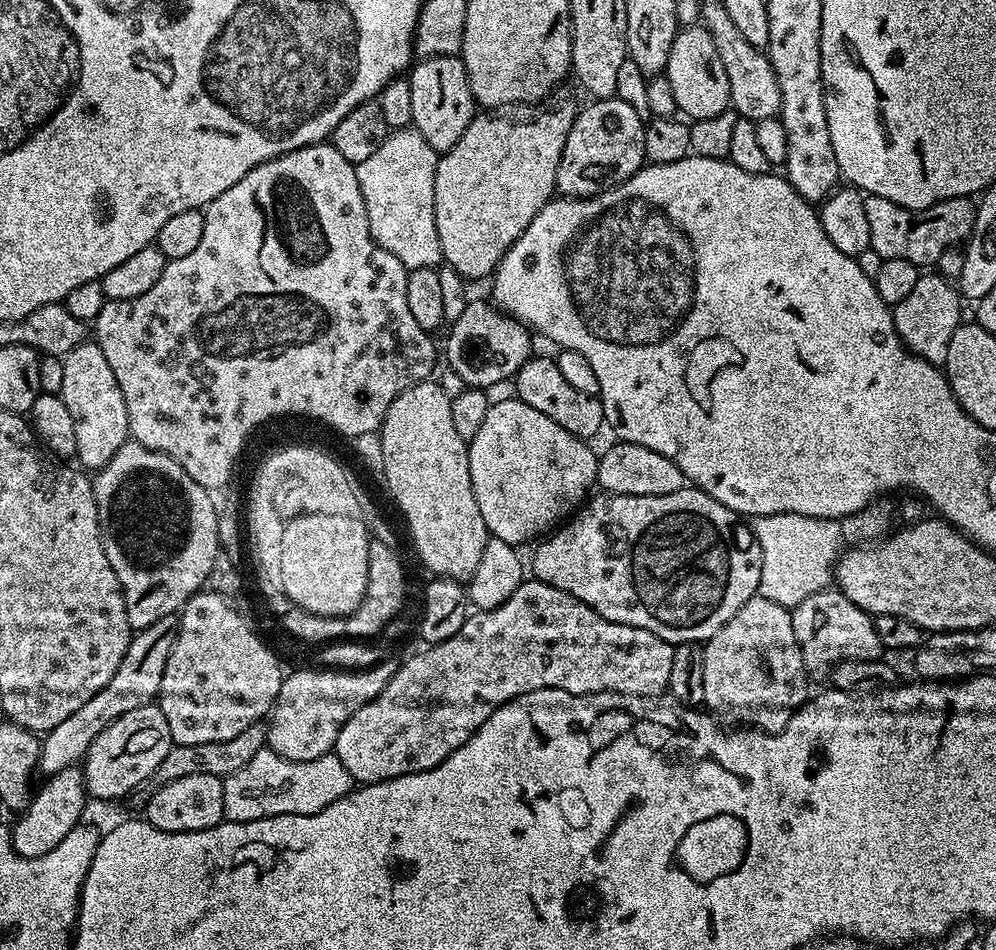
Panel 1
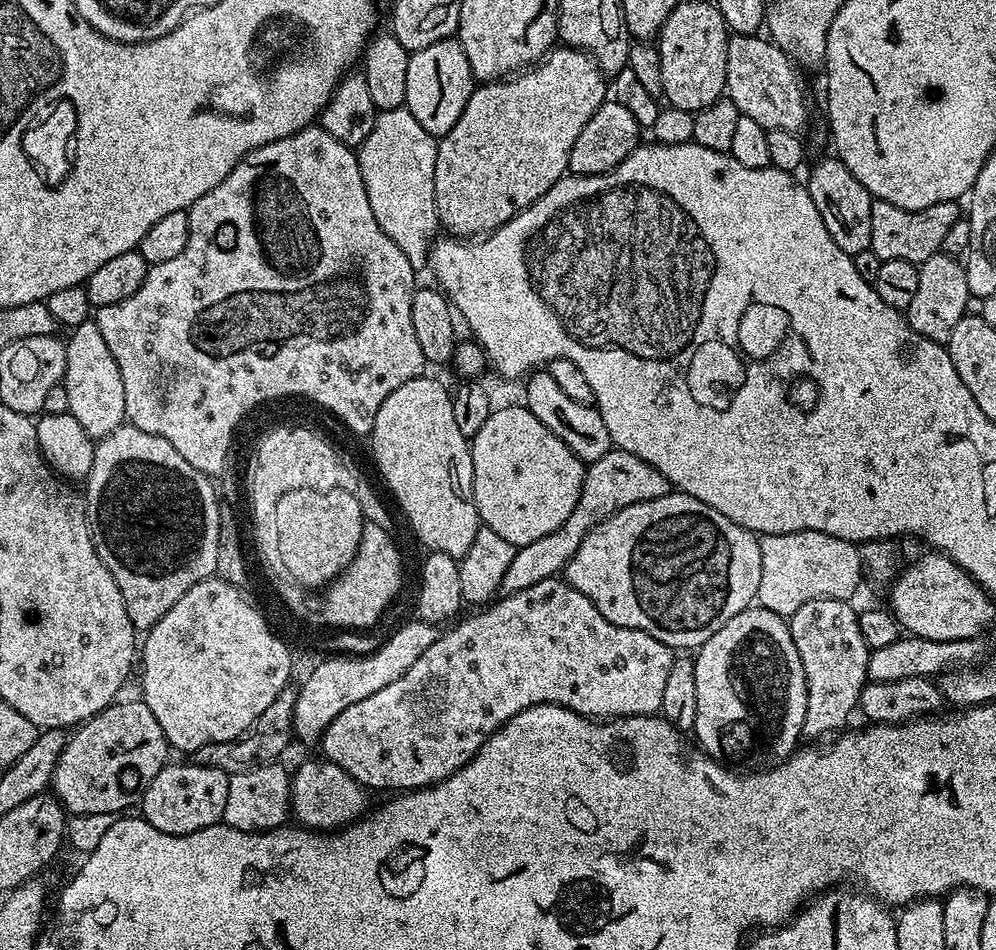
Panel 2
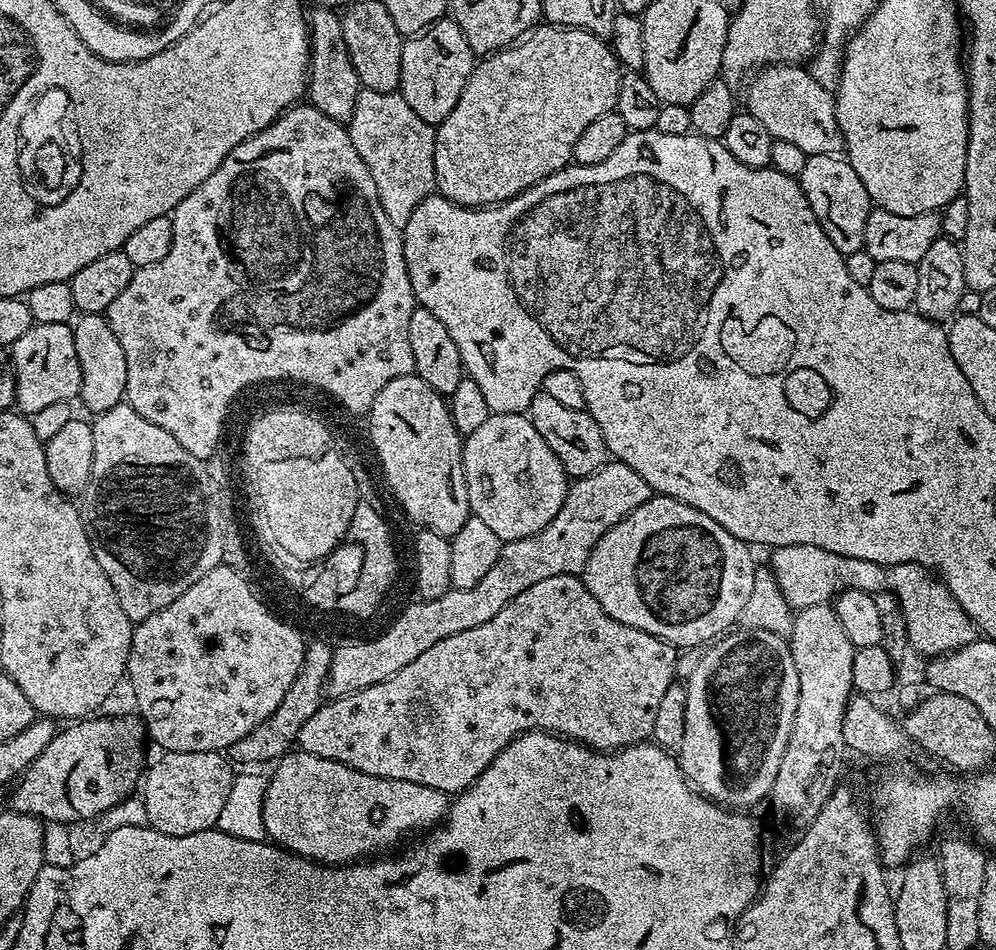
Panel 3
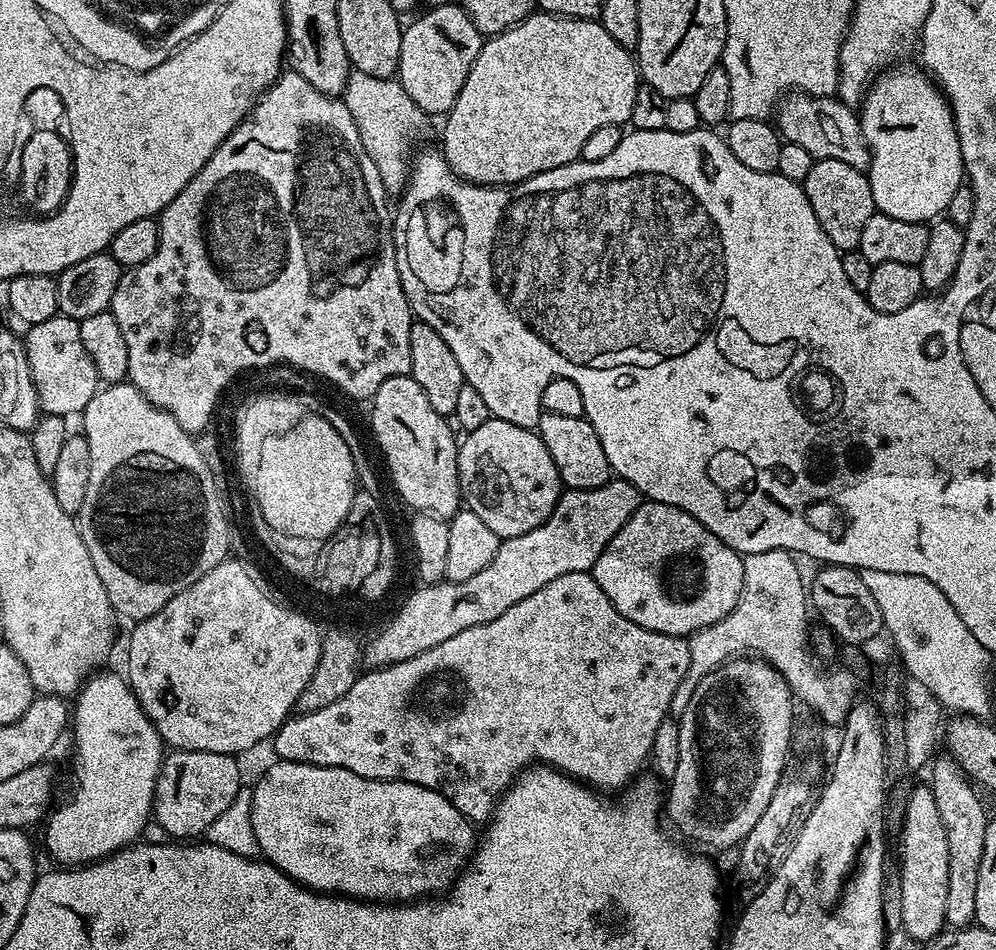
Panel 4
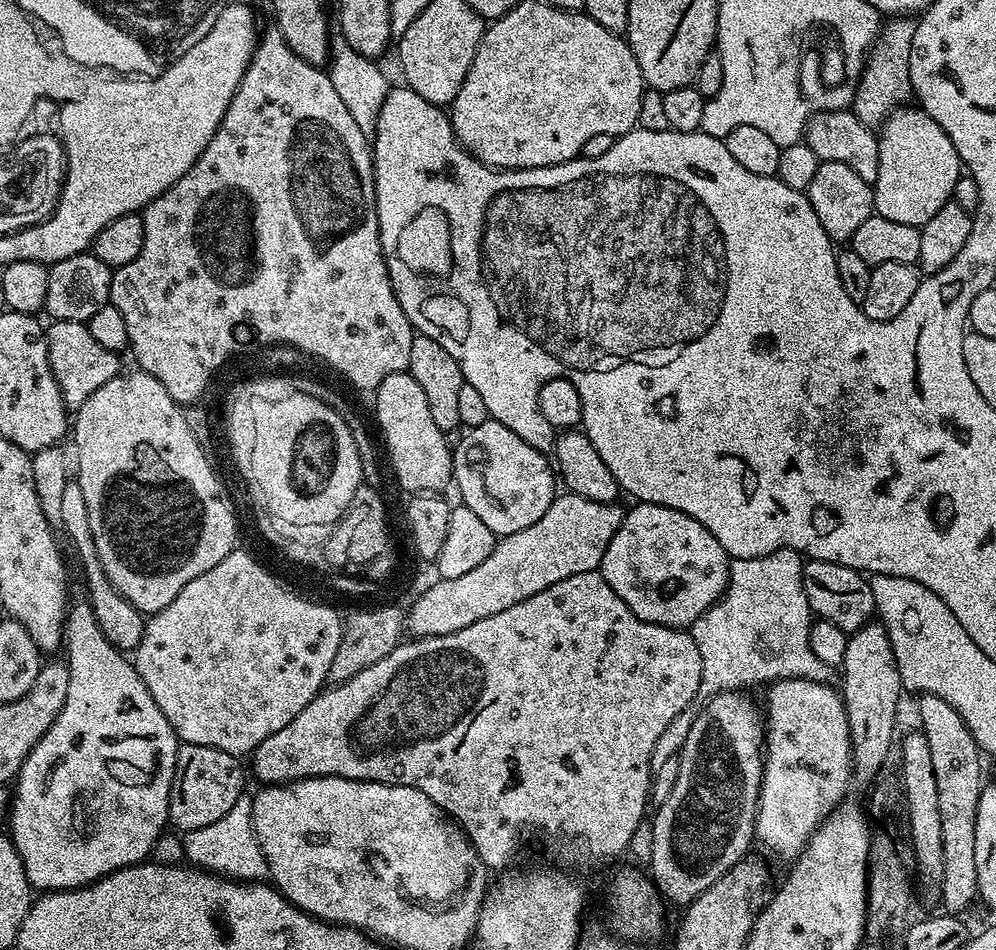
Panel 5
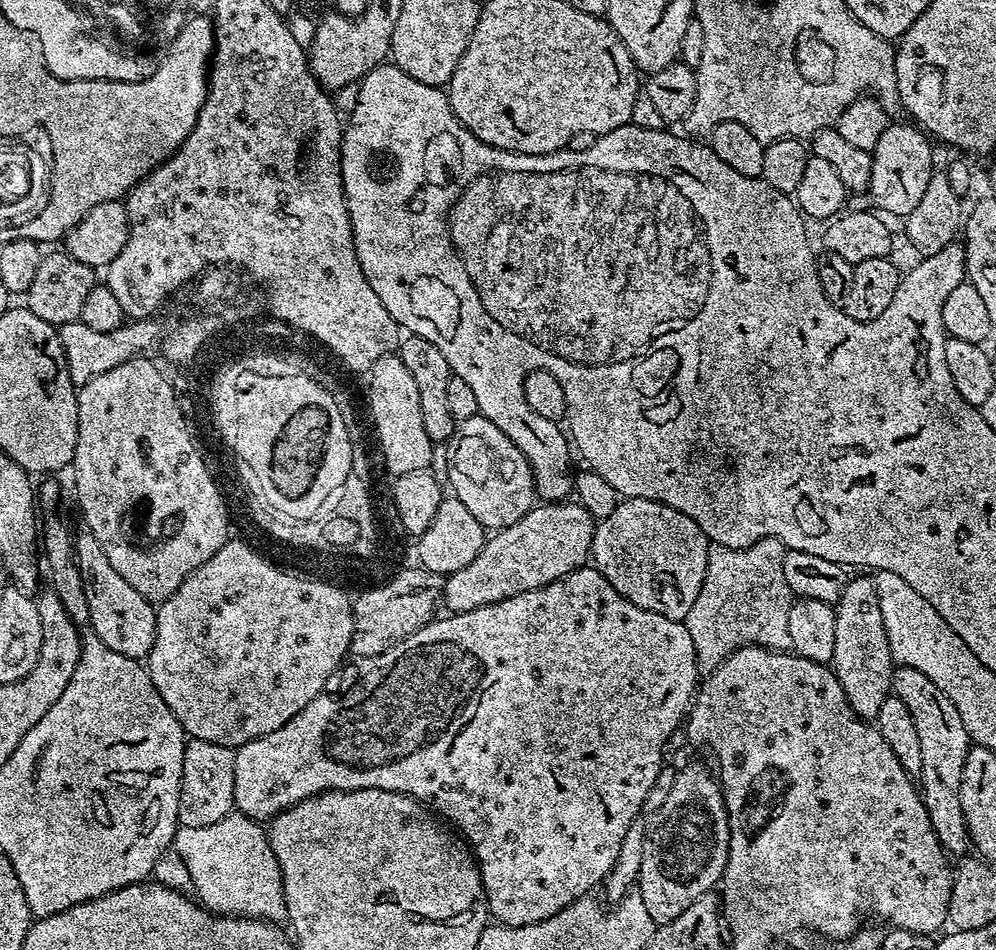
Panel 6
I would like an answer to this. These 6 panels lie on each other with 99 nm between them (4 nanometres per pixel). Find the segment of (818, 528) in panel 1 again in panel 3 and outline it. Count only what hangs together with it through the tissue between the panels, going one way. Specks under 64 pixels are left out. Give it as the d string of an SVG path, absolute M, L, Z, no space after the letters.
M782 546L772 548L770 554L772 577L778 582L786 602L794 610L835 601L841 592L851 588L873 594L888 589L895 594L902 606L910 643L921 657L946 655L947 652L958 651L960 647L978 639L976 625L964 613L962 606L958 606L944 581L920 564L893 564L887 570L883 564L846 558L842 554L830 554L830 550L818 550L818 546Z

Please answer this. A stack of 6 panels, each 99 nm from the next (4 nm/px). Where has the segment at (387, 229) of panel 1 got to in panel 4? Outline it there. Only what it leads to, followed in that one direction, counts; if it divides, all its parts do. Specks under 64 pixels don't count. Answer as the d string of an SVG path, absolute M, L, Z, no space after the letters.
M349 71L342 99L350 110L350 118L354 118L354 126L358 126L358 138L362 138L366 154L370 154L374 166L378 166L382 186L389 197L399 197L408 184L410 157L414 152L412 139L423 134L424 127L430 123L429 117L416 105L414 98L406 94L396 78L373 78L371 74Z

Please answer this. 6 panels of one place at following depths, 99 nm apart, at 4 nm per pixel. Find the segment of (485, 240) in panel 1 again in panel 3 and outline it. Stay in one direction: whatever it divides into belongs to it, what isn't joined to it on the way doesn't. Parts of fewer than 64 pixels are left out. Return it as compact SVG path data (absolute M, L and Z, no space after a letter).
M541 23L532 29L527 36L519 42L501 48L499 52L493 52L485 56L473 67L470 78L466 82L466 90L462 90L462 98L458 98L458 106L450 110L450 114L442 123L435 125L436 141L434 142L434 174L436 175L435 191L445 196L450 202L461 204L467 208L487 208L506 202L518 194L522 194L527 188L534 187L538 182L550 178L558 170L567 168L573 163L572 151L582 138L582 130L594 122L594 118L602 118L602 114L613 111L618 102L618 92L622 65L620 60L612 53L612 45L605 37L595 36L581 28L560 28L557 24Z

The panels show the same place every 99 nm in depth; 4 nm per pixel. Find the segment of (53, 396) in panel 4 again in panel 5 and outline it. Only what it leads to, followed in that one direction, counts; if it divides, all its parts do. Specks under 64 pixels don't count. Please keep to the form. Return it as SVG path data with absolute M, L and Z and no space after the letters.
M52 320L47 325L46 335L48 360L52 364L52 373L58 382L64 403L69 409L81 408L86 398L90 398L90 394L98 390L98 386L106 386L110 378L121 375L121 357L117 353L106 350L106 346L101 346L91 336L87 323Z

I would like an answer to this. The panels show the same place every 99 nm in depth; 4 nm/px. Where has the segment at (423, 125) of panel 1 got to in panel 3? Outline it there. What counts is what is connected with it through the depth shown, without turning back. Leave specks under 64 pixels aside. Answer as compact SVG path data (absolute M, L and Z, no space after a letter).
M451 18L435 20L424 32L417 36L405 39L402 50L402 78L400 79L399 93L410 102L410 110L418 114L418 118L433 126L442 123L448 117L450 110L458 106L458 98L462 98L462 90L466 90L466 82L470 78L474 67L474 53L470 42L466 42L466 34Z

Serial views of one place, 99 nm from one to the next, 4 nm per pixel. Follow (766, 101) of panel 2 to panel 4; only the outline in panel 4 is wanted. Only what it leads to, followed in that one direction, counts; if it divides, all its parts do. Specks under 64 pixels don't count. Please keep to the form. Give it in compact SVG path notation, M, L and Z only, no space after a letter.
M789 93L781 101L774 120L781 137L789 144L805 147L815 161L836 160L860 171L867 169L871 156L861 134L859 115L837 97Z

